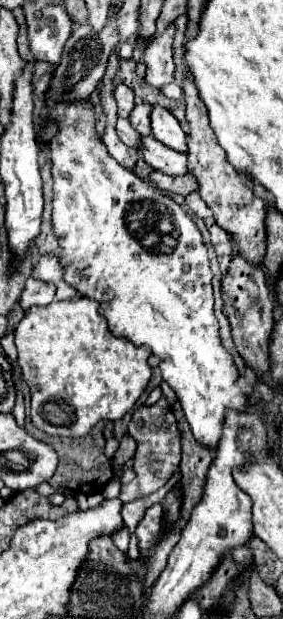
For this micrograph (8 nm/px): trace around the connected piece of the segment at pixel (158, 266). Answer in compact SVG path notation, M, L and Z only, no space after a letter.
M79 101L79 103L71 103L71 105L61 105L55 107L53 111L53 119L55 125L59 127L59 135L49 143L51 149L51 173L55 179L53 185L53 233L59 241L61 247L61 255L59 255L59 263L65 269L63 279L75 287L79 291L81 297L89 297L93 301L97 301L101 305L101 315L107 319L111 333L115 333L115 337L125 337L135 345L147 345L153 349L153 355L157 355L161 359L159 367L163 371L163 381L175 391L181 409L185 413L185 419L191 425L191 433L193 437L209 449L217 449L217 443L221 439L221 427L225 421L225 415L229 409L243 413L247 409L247 395L243 393L241 387L237 387L239 381L239 371L237 365L231 357L231 353L221 345L221 337L219 337L219 323L213 315L213 287L211 287L211 269L209 269L209 257L207 257L207 243L201 235L201 231L197 229L197 225L193 223L193 219L163 191L159 191L157 187L153 187L151 183L141 181L135 173L131 173L129 169L119 167L119 163L109 157L107 147L97 139L97 133L93 129L95 125L95 117L93 117L93 109L89 101Z

